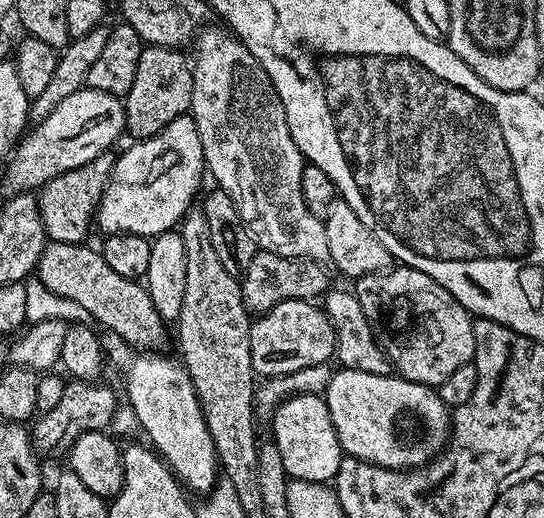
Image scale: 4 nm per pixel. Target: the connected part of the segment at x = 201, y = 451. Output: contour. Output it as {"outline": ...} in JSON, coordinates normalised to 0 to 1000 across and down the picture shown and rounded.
{"outline":[[[195,645],[186,651],[188,676],[197,697],[217,708],[221,724],[232,732],[232,764],[239,770],[239,788],[254,809],[257,824],[268,832],[267,847],[274,851],[285,873],[313,900],[313,909],[351,952],[379,954],[392,944],[404,919],[401,871],[390,849],[390,838],[379,820],[371,786],[364,774],[360,753],[353,745],[353,730],[342,720],[340,708],[325,693],[313,687],[290,687],[283,676],[248,676],[221,654],[219,649]]]}

